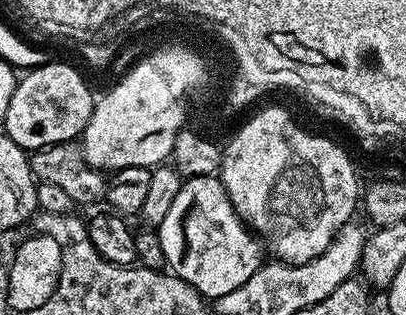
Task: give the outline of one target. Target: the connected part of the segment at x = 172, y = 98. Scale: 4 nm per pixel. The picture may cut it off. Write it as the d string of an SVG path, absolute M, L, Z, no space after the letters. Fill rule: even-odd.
M167 50L162 51L162 54L153 53L152 55L144 55L130 70L119 75L117 81L112 82L110 86L104 90L108 91L105 92L103 96L100 94L98 98L96 98L95 108L81 136L81 146L83 148L85 161L89 161L91 167L96 167L98 171L104 173L114 173L126 167L150 167L154 169L160 165L166 164L168 160L172 158L175 149L175 140L179 138L180 132L183 131L185 127L183 122L187 119L187 107L189 107L189 100L185 97L185 89L188 89L189 85L194 83L195 79L200 76L201 72L204 70L205 60L195 50L190 54L187 54L187 51L183 50Z

